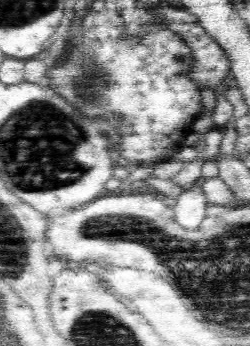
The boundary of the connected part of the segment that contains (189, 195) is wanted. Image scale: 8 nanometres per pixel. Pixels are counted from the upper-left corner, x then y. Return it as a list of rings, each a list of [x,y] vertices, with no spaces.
[[[199,183],[192,184],[188,190],[184,189],[175,199],[173,216],[186,230],[197,229],[204,217],[210,213],[207,210],[206,194],[201,190]]]

